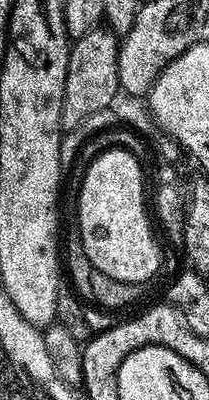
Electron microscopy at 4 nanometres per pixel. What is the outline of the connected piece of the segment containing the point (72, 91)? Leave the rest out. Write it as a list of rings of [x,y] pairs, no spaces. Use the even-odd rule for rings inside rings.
[[[99,24],[84,36],[73,39],[68,56],[68,76],[66,91],[62,101],[63,127],[73,128],[88,120],[92,112],[111,109],[114,97],[119,97],[118,89],[118,48],[119,35],[105,25]]]

